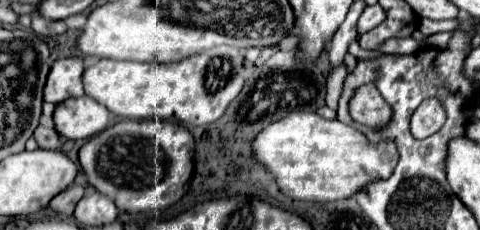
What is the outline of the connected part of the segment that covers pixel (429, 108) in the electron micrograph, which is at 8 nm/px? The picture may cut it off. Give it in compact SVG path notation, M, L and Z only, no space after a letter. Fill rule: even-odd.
M436 98L424 100L418 110L412 114L412 134L416 138L426 138L434 134L446 120L446 110Z

